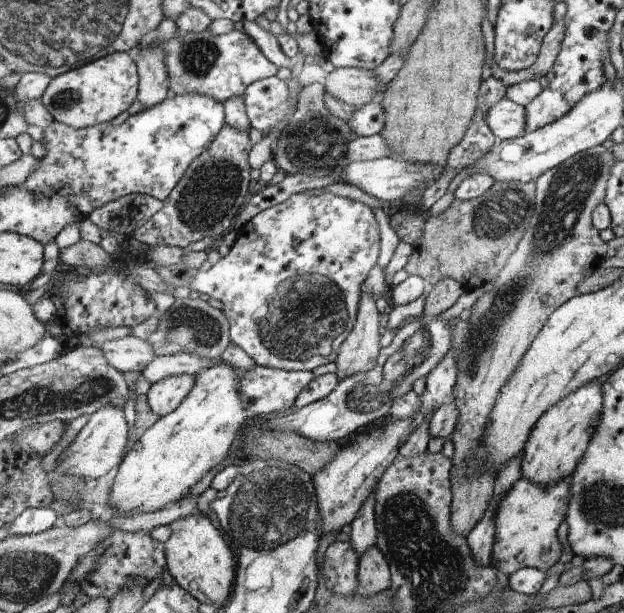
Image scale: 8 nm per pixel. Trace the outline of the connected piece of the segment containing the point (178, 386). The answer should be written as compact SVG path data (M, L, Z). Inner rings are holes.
M183 373L153 383L147 391L151 409L161 418L174 412L194 389L197 381L195 375Z

